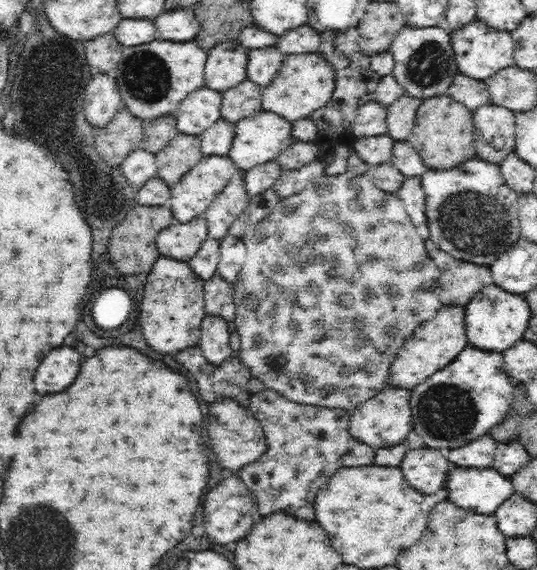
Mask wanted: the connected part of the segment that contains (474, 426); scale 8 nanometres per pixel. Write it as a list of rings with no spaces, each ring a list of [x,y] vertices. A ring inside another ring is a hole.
[[[467,347],[453,365],[431,375],[425,383],[413,389],[410,399],[415,431],[429,447],[447,456],[451,449],[489,435],[489,429],[505,419],[513,403],[514,384],[503,369],[503,359],[503,353],[499,351]]]

